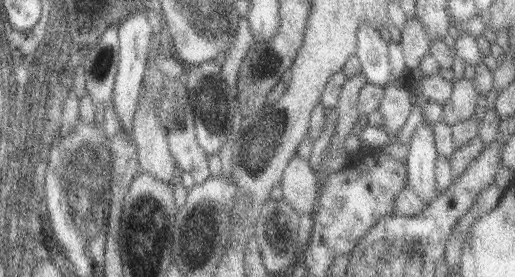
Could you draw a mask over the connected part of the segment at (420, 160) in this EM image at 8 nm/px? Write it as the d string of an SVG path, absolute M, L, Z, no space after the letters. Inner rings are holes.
M426 119L412 132L408 144L408 153L403 160L407 185L426 205L439 191L434 182L434 165L437 158L433 144L431 123Z

